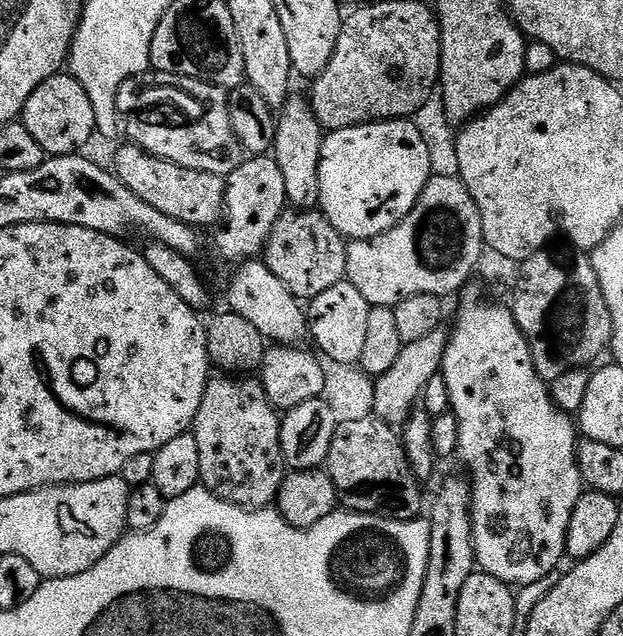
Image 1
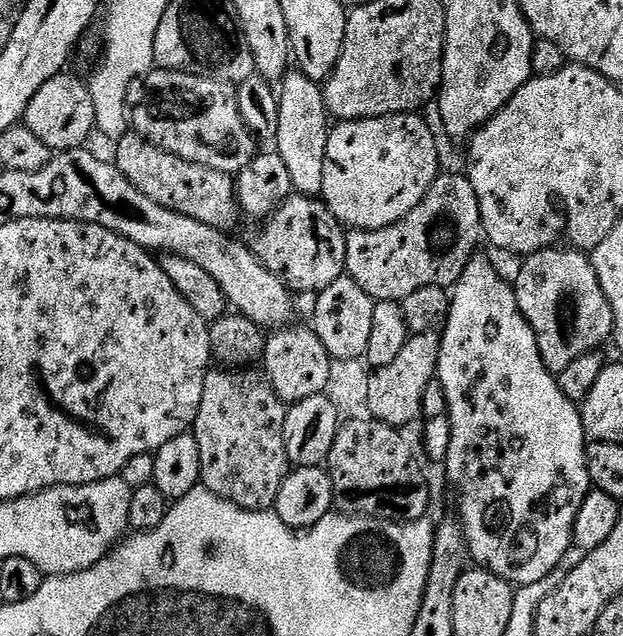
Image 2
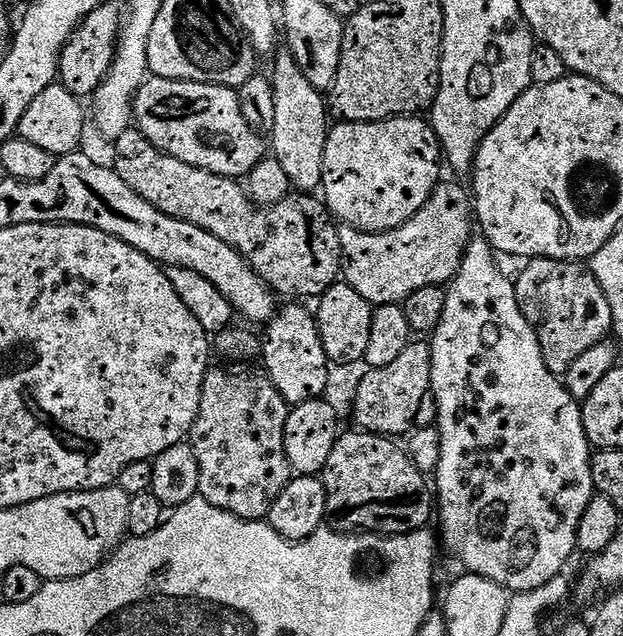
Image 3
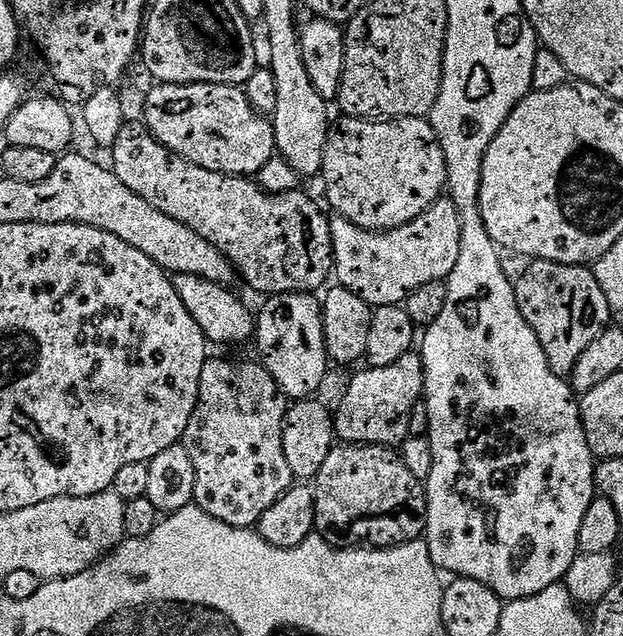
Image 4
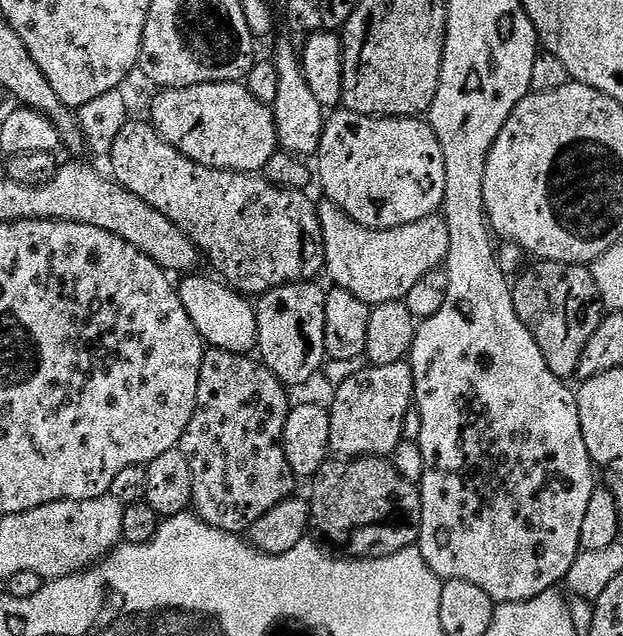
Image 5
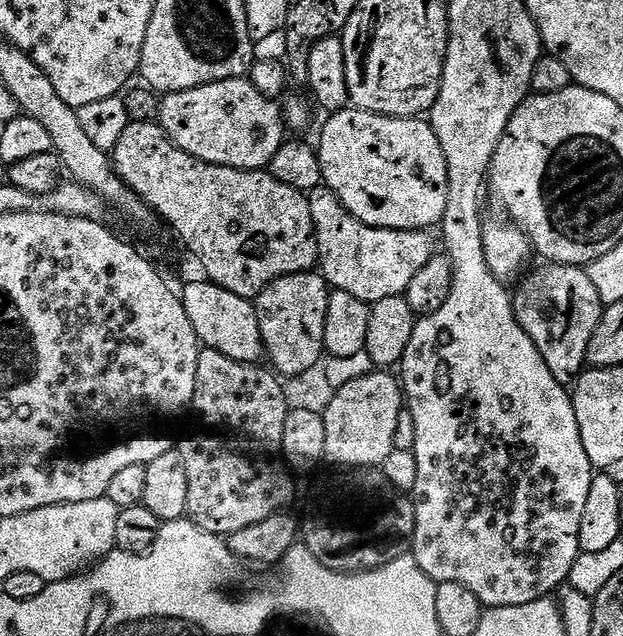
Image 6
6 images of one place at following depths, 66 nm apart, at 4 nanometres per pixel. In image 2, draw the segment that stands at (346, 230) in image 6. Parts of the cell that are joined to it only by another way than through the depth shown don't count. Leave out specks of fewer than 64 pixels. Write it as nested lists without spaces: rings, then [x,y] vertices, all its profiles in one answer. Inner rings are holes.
[[[441,174],[430,190],[396,224],[373,232],[352,230],[346,236],[344,266],[352,278],[374,301],[405,300],[422,286],[451,289],[462,278],[462,270],[477,255],[481,240],[480,211],[474,186],[467,175]]]

